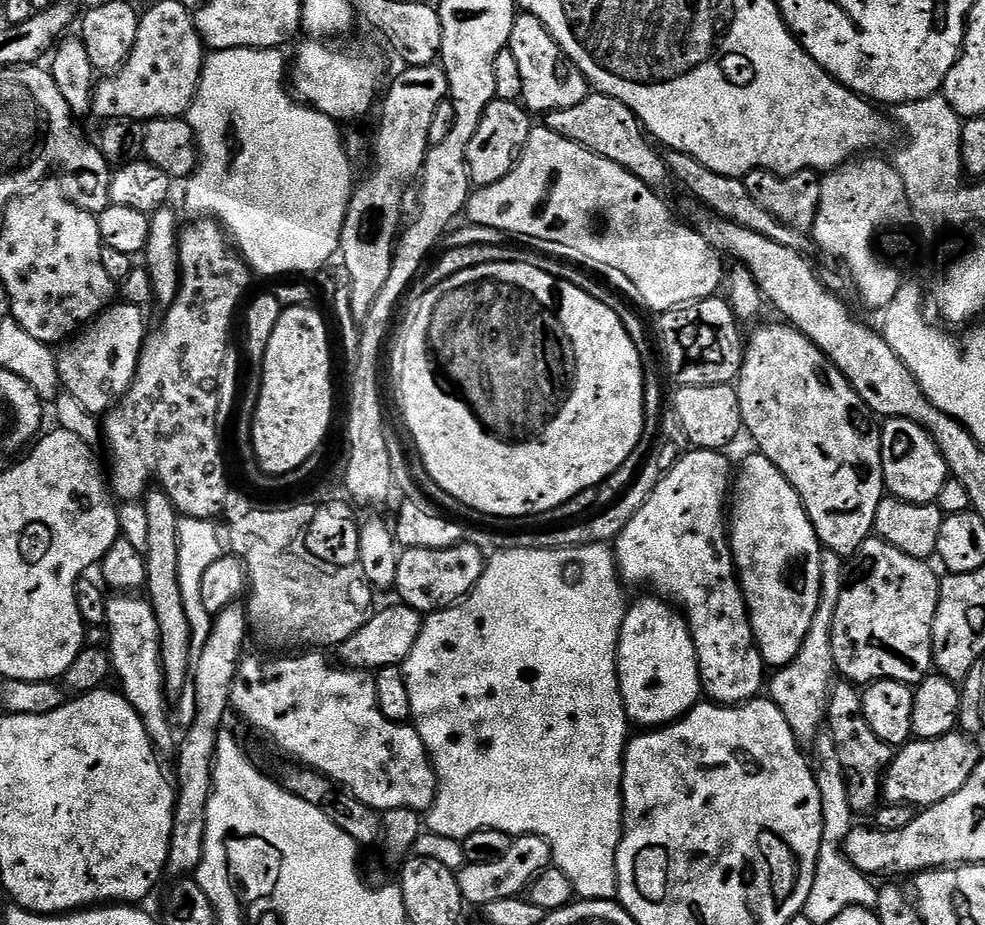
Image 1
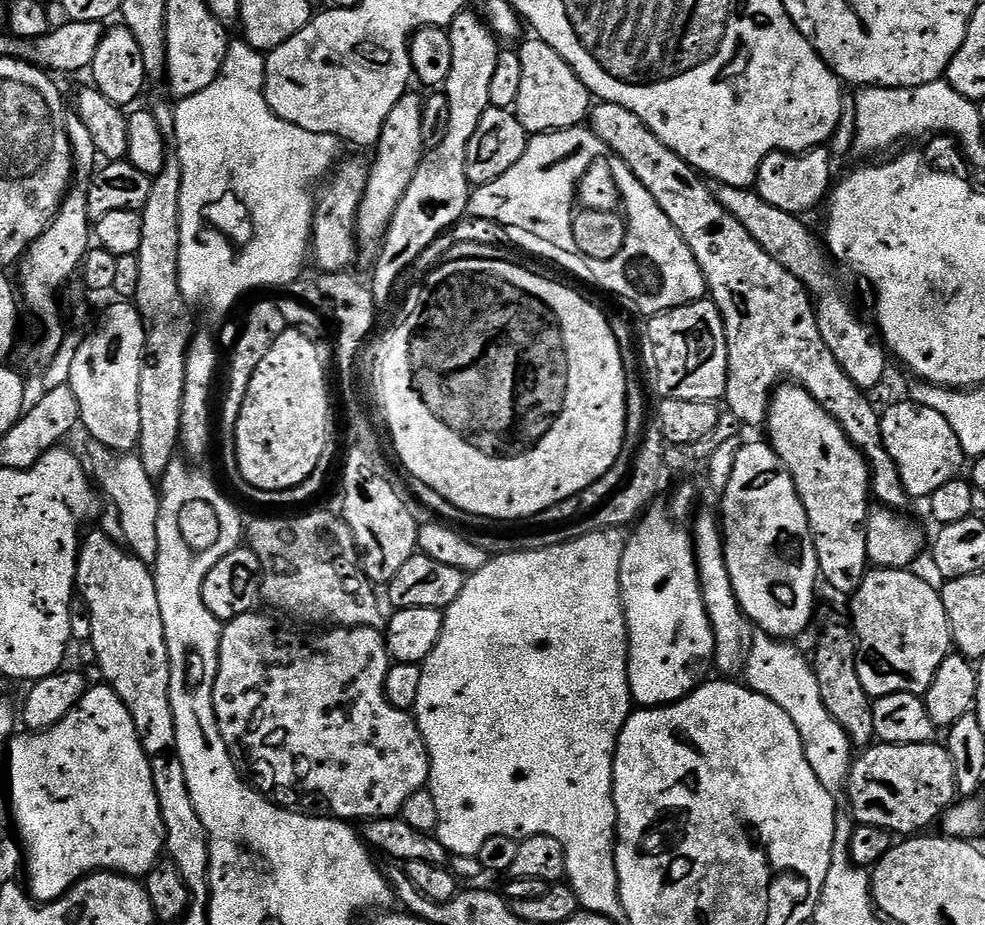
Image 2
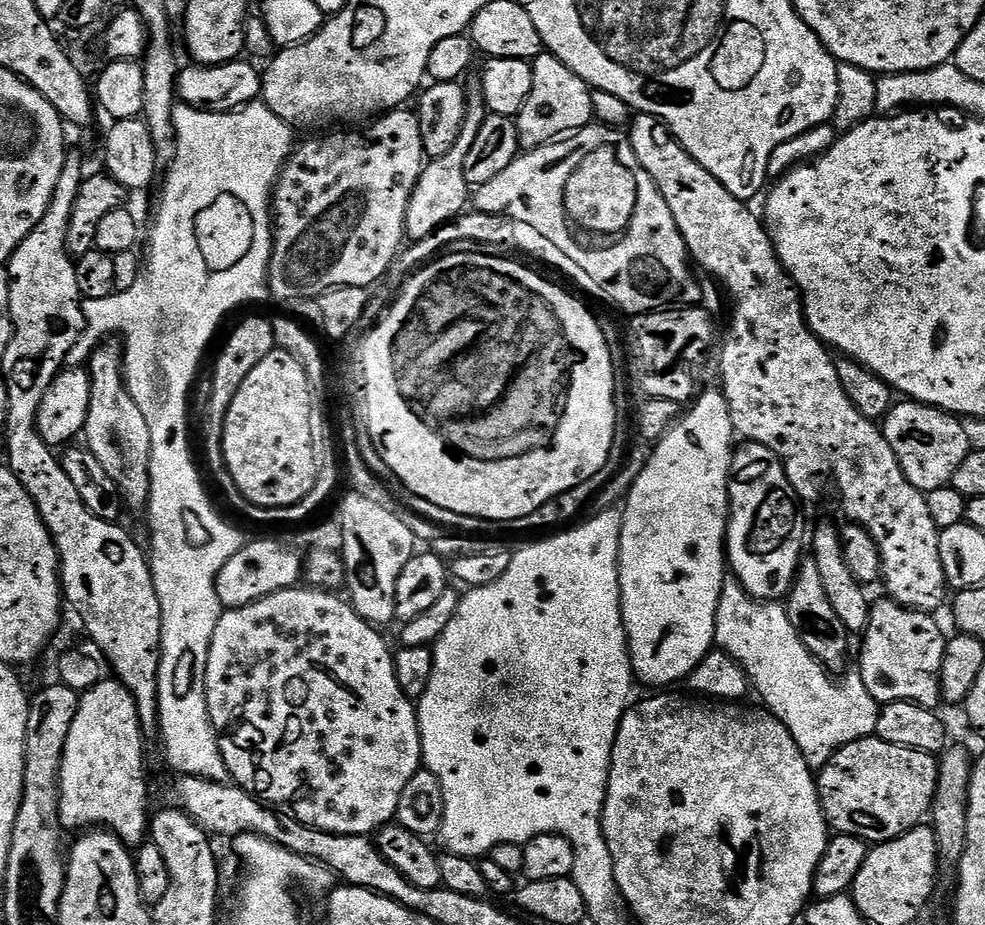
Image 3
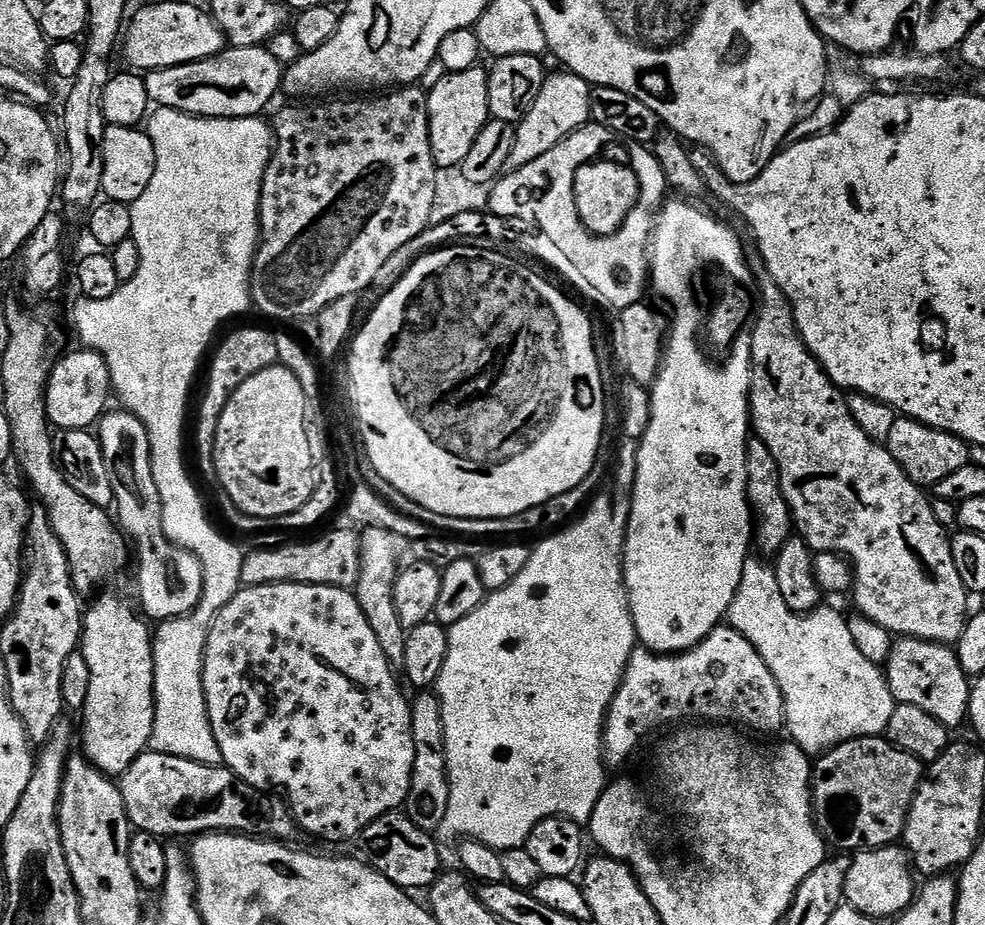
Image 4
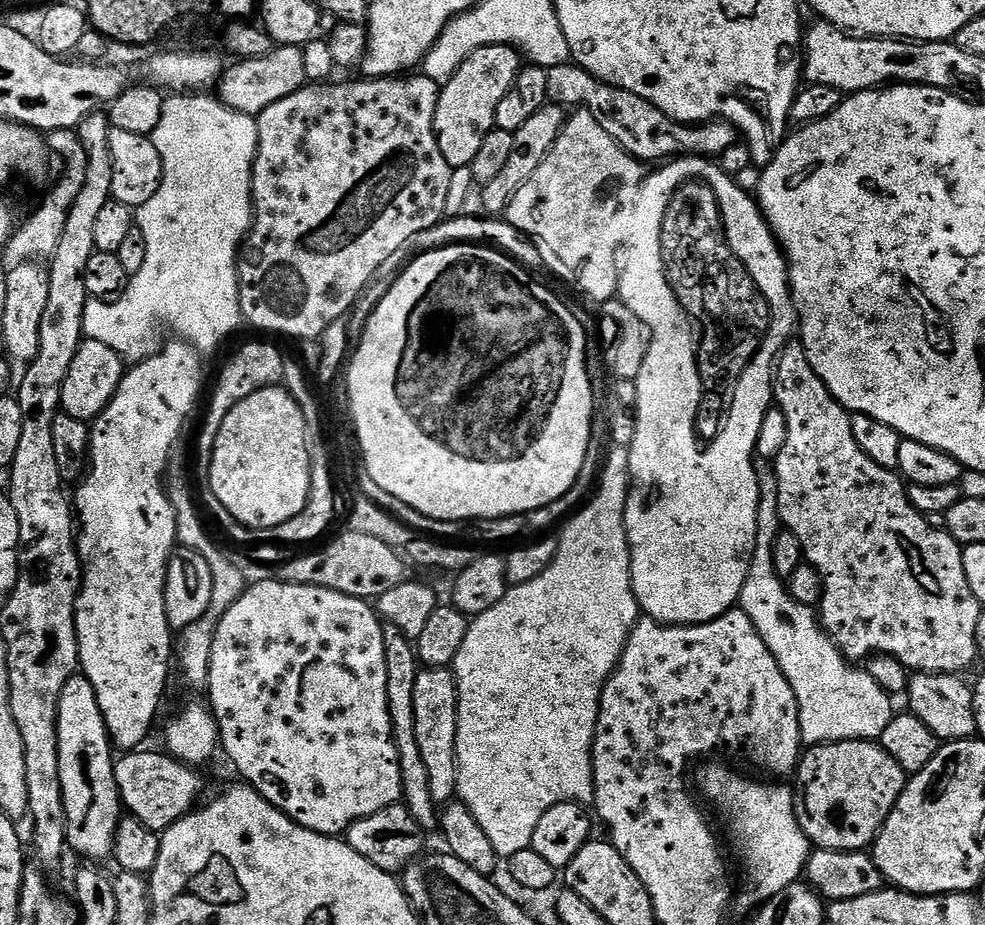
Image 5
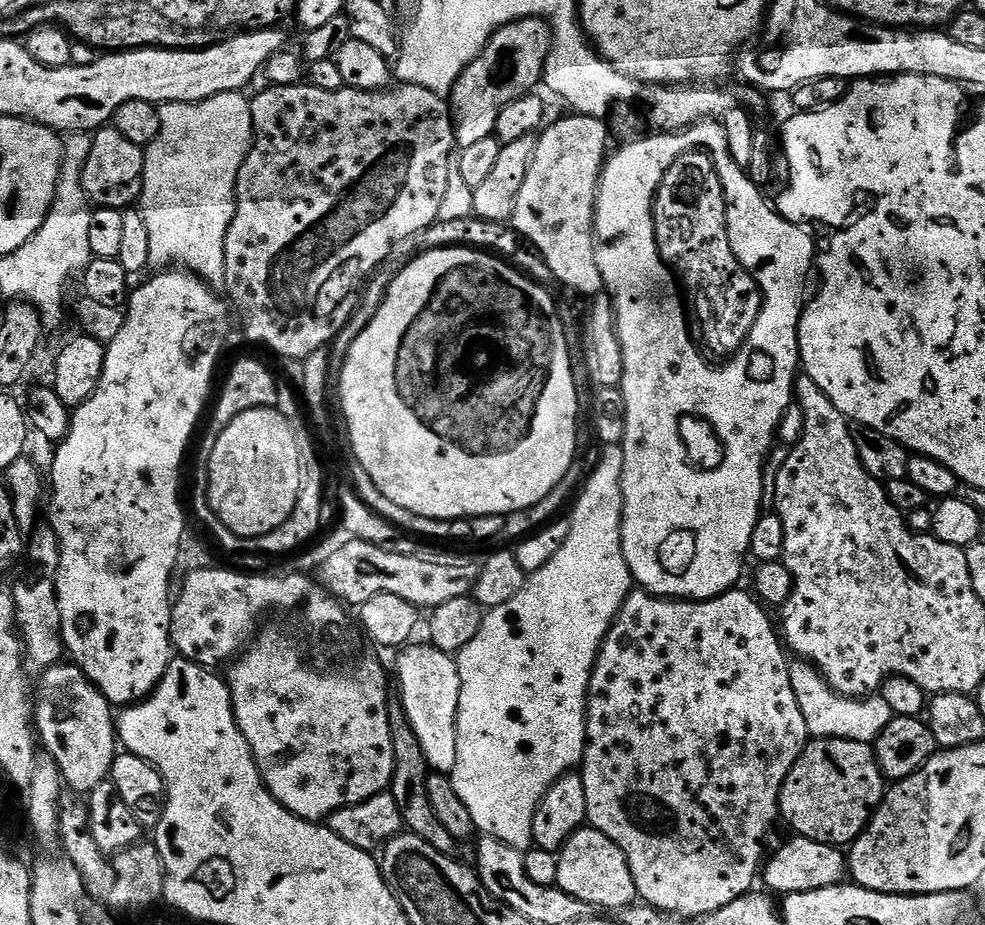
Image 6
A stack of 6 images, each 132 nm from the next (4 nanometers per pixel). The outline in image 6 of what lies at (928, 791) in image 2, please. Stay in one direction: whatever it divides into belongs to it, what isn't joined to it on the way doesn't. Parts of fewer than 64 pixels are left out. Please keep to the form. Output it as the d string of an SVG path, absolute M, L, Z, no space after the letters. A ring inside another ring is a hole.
M809 739L804 746L804 753L794 762L790 774L780 791L780 816L793 829L797 836L805 836L814 842L851 845L863 834L872 819L873 812L884 800L886 781L876 761L876 749L872 744L863 744L853 740Z

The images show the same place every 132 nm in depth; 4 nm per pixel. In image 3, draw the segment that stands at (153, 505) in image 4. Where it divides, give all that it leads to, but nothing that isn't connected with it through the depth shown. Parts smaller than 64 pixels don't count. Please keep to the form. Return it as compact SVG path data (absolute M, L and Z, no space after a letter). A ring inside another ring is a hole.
M108 346L101 347L99 350L93 352L92 358L90 361L90 375L92 378L92 393L90 394L90 410L88 411L88 417L86 418L86 426L84 427L82 436L83 439L88 439L86 442L86 448L88 451L92 452L93 456L98 458L104 470L106 470L107 474L109 474L110 478L115 482L117 489L120 492L120 495L125 502L127 507L134 507L143 509L148 502L149 494L150 494L150 466L148 463L152 460L152 443L150 442L150 430L148 429L148 423L146 422L146 418L142 414L142 410L140 409L135 402L132 400L131 394L129 394L127 387L124 382L124 362L119 351L111 352Z

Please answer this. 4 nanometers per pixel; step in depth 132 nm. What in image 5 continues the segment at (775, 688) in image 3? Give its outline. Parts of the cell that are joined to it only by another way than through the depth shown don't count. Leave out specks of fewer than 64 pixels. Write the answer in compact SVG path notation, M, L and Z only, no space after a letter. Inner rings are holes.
M771 459L756 460L758 478L758 526L756 543L752 545L746 582L742 582L739 611L754 622L754 630L762 634L766 650L774 654L774 662L786 674L790 690L798 702L800 739L805 745L837 744L843 740L879 741L894 715L893 697L888 695L863 667L847 660L828 633L820 627L815 607L794 602L788 585L774 570L772 546L782 531L778 506L778 478Z

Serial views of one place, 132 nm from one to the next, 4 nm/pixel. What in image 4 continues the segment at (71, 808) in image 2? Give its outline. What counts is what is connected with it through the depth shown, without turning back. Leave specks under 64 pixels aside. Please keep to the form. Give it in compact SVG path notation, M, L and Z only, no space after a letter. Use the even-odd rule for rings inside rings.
M105 591L105 596L97 595L96 601L92 604L92 609L85 611L82 616L82 635L80 637L80 646L78 651L86 658L86 666L90 666L90 694L86 694L86 702L82 709L84 715L84 748L83 755L88 757L88 761L92 763L97 770L103 772L106 776L119 778L124 775L125 770L132 765L138 757L146 751L149 751L152 743L152 731L154 730L154 714L156 713L156 699L154 698L154 654L152 653L152 637L153 629L147 619L141 618L138 615L137 609L132 609L132 604L128 600L123 600L120 596L115 596L114 593Z

